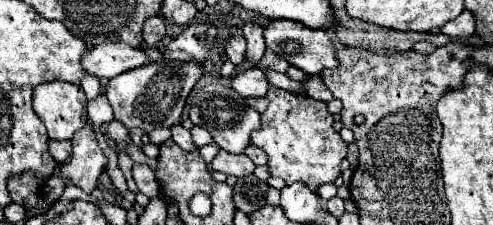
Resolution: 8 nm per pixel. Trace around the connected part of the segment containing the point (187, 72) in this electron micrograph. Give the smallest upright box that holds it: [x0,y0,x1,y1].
[108,60,204,132]

